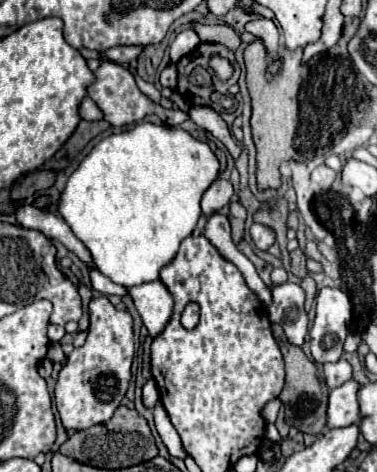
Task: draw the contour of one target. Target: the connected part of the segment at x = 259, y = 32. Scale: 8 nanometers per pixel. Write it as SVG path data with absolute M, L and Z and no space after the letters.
M255 18L245 24L245 30L255 38L263 38L267 42L267 50L271 50L271 58L275 58L275 50L279 50L279 30L269 18Z

